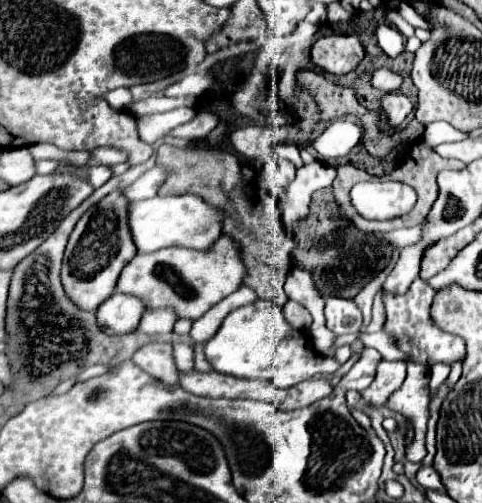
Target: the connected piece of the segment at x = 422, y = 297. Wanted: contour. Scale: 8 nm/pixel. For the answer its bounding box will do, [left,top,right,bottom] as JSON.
[382,278,464,368]

